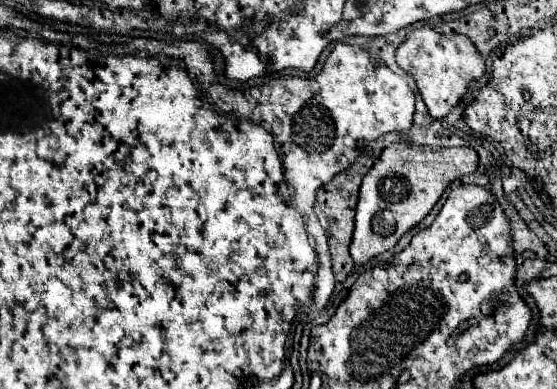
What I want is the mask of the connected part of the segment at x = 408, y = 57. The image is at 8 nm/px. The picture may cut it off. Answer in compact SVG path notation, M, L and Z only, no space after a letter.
M429 26L413 30L395 52L397 64L415 78L425 106L433 118L445 118L467 94L469 84L485 74L485 60L463 34L443 36Z

